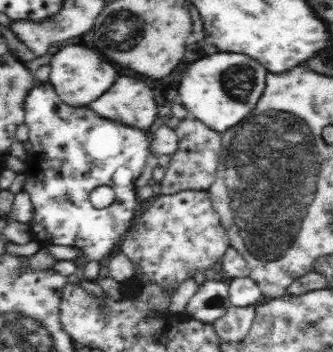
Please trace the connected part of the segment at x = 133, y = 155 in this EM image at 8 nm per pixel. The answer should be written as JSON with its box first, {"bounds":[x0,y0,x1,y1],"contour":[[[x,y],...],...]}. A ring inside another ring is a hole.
{"bounds":[23,80,150,268],"contour":[[[49,80],[47,82],[36,81],[34,89],[26,96],[25,101],[25,119],[24,124],[29,129],[29,141],[31,142],[31,157],[25,162],[25,169],[23,173],[26,175],[26,181],[24,182],[24,191],[29,195],[31,203],[33,203],[33,216],[29,220],[30,231],[33,233],[33,237],[40,244],[57,244],[57,246],[70,246],[77,251],[76,258],[73,259],[77,268],[85,268],[89,262],[98,262],[102,264],[107,262],[107,258],[112,256],[113,248],[119,245],[124,237],[124,234],[133,226],[132,220],[137,217],[137,210],[139,209],[139,197],[137,195],[136,180],[141,176],[145,166],[147,166],[147,160],[150,156],[150,133],[143,130],[138,130],[137,127],[124,126],[122,123],[115,123],[107,118],[99,117],[90,107],[73,107],[68,106],[61,100],[60,96],[56,94],[52,84]],[[98,186],[111,186],[115,195],[115,202],[107,208],[95,208],[91,204],[89,194],[92,190],[95,190]]]}

